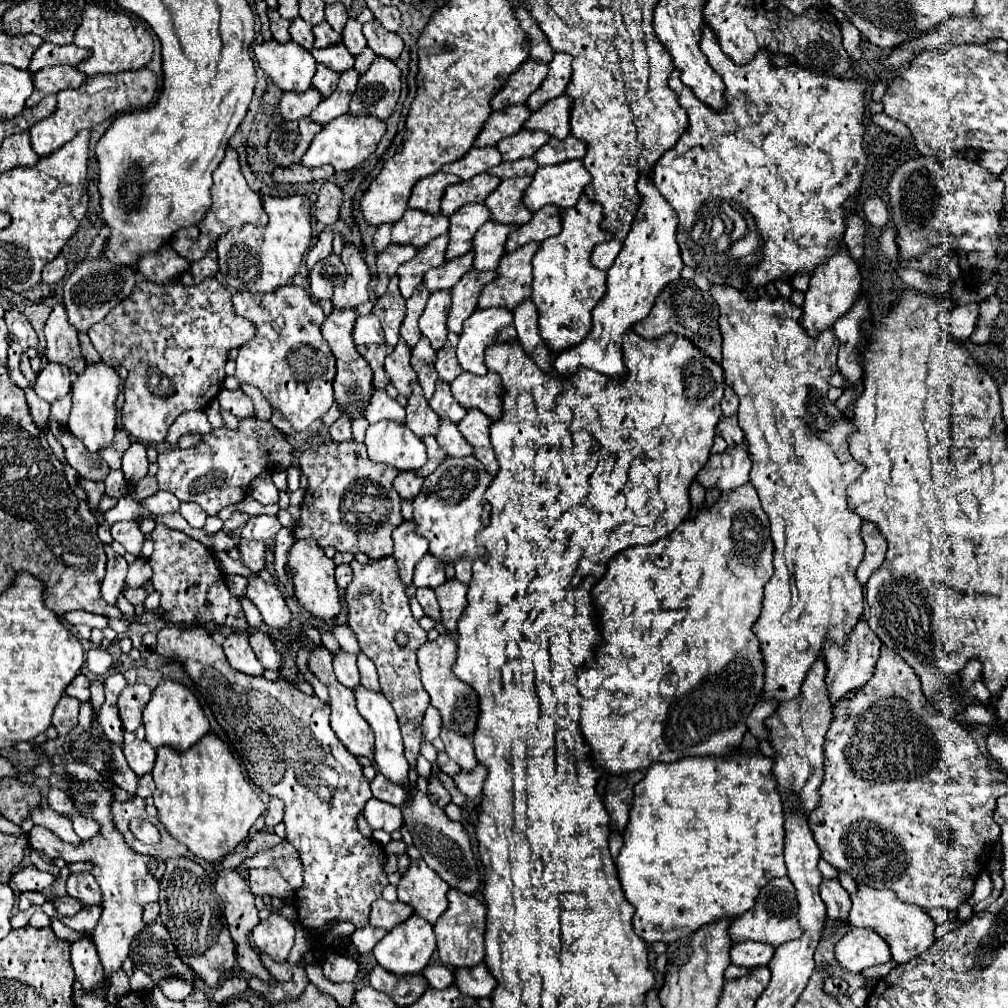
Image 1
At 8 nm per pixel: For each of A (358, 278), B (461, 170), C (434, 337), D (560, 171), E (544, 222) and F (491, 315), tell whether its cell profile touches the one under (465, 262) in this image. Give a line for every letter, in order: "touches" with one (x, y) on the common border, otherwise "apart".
A: apart
B: apart
C: touches (440, 289)
D: apart
E: apart
F: apart

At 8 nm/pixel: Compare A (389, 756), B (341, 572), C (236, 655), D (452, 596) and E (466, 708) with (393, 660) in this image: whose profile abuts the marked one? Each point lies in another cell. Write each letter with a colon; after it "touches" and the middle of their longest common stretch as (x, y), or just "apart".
A: touches (399, 727)
B: touches (351, 579)
C: apart
D: apart
E: touches (420, 674)

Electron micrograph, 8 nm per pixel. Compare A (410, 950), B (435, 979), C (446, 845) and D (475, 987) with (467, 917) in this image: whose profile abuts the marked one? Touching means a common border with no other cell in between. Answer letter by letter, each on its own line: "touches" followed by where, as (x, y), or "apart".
A: touches (435, 937)
B: touches (447, 966)
C: touches (462, 891)
D: touches (468, 966)

